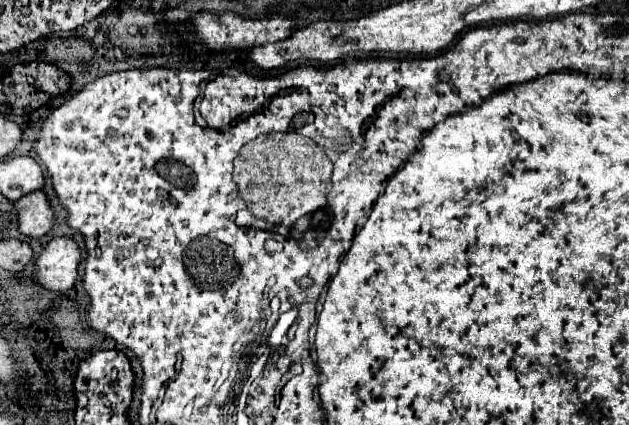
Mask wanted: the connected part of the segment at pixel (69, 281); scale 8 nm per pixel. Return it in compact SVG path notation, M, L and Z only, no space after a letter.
M70 236L52 238L36 260L36 280L48 290L66 292L78 280L82 252Z

